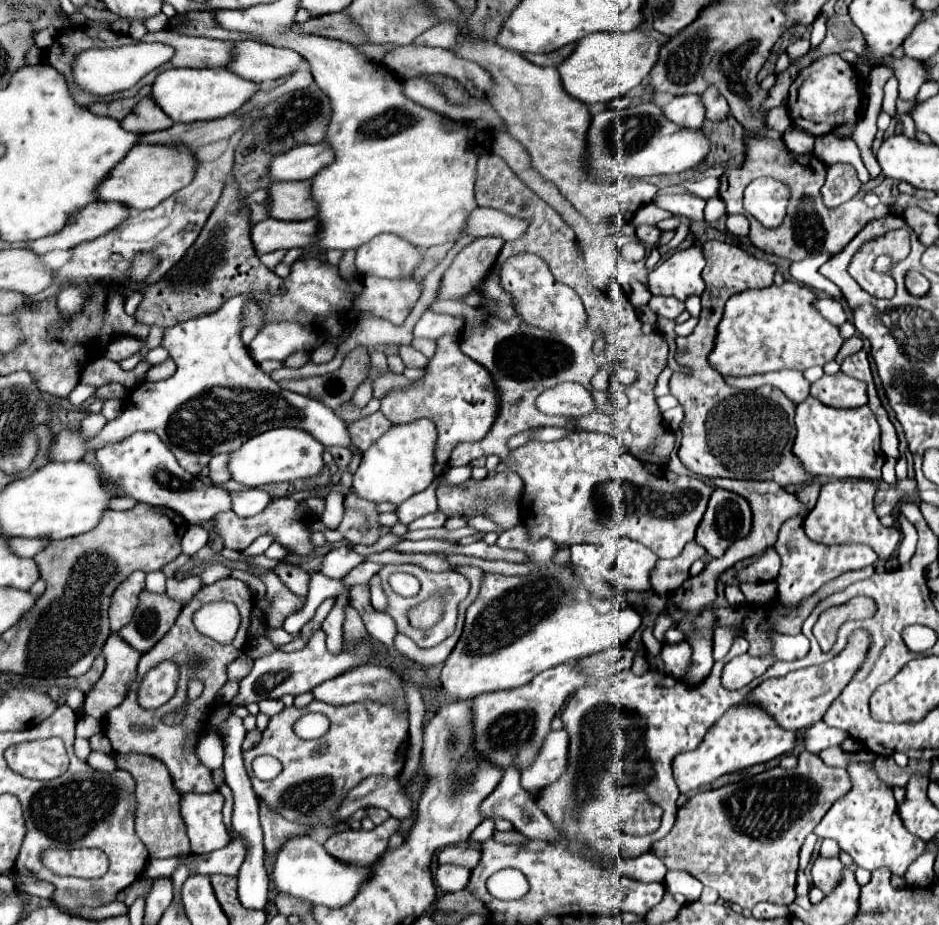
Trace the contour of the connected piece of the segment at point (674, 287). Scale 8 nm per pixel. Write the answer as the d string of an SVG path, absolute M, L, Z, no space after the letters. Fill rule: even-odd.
M690 247L684 251L676 251L666 261L662 261L648 275L648 287L652 295L676 297L678 301L686 301L692 295L702 295L704 257L700 247Z

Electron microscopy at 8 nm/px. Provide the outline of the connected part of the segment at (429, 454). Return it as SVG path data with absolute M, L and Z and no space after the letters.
M420 419L408 425L396 425L386 435L382 435L366 453L362 453L362 463L354 473L354 493L368 501L388 501L400 505L414 493L424 491L436 479L434 475L434 441L436 429L428 419Z

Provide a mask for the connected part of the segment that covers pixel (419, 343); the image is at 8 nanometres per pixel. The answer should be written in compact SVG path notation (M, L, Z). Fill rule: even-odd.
M412 339L412 347L416 351L422 351L422 355L426 355L430 359L434 355L434 351L436 351L436 341L430 341L430 339Z

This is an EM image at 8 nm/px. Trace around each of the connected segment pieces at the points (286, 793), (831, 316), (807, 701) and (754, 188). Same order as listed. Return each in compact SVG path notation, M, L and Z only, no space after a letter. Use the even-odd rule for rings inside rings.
M312 701L310 705L306 705L304 709L296 709L296 707L288 707L282 713L274 715L268 723L268 727L262 731L262 739L258 745L254 745L250 751L244 751L244 767L252 779L252 787L256 791L256 795L278 815L282 815L288 821L294 823L318 823L318 821L326 821L336 807L340 805L340 801L344 799L344 795L358 785L364 777L368 775L388 775L388 777L396 777L406 761L406 745L408 745L408 713L406 711L398 711L394 707L388 707L384 703L376 703L376 701L358 701L358 703L350 703L350 705L340 705L340 707L332 707L332 709L322 709L320 701ZM310 711L320 711L330 719L330 729L322 739L314 739L314 741L304 741L298 739L292 731L292 723L300 717L306 715ZM258 755L272 755L282 763L282 773L272 779L272 781L260 781L254 773L252 773L252 761Z
M822 295L816 297L814 307L820 311L820 315L824 319L828 319L836 327L840 327L846 321L846 313L844 313L842 305L836 299L832 299L832 297L822 297Z
M856 631L852 635L848 647L840 655L836 655L834 659L830 659L818 667L806 667L800 671L792 671L786 677L766 679L758 687L754 687L746 695L744 701L764 707L764 711L768 711L782 727L788 727L792 731L806 729L806 727L814 725L816 721L820 721L822 715L826 713L826 709L830 707L830 703L842 693L842 689L848 685L848 681L852 679L852 675L856 673L856 669L864 661L866 649L868 649L866 633Z
M755 179L744 191L743 207L764 227L776 229L784 221L790 189L778 179Z

